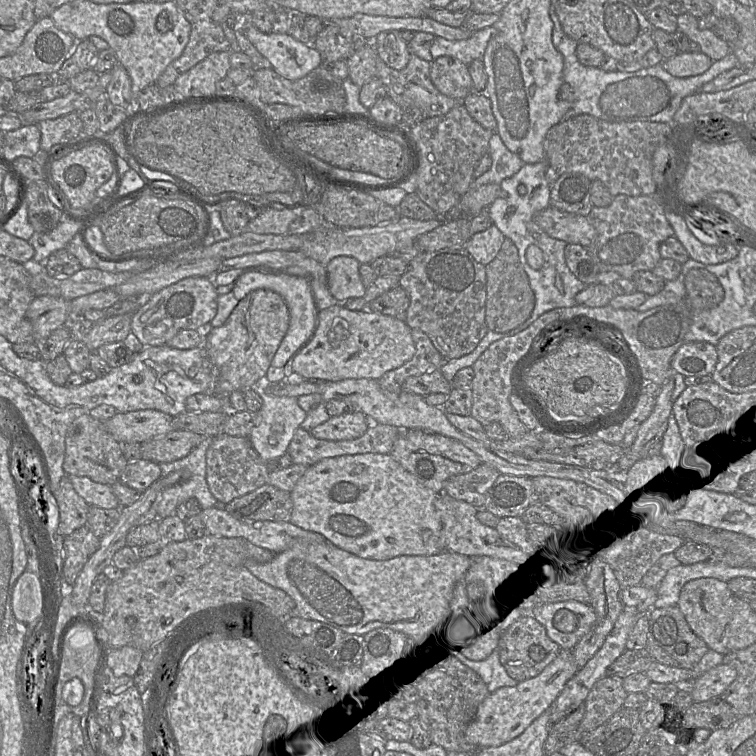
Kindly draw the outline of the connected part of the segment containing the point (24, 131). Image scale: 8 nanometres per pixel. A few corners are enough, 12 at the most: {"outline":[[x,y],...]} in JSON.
{"outline":[[38,124],[5,132],[2,154],[40,155]]}

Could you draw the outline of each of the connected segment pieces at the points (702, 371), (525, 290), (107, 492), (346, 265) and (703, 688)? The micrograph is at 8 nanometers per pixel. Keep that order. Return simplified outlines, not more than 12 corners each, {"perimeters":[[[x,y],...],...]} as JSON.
{"perimeters":[[[684,342],[670,361],[688,376],[711,375],[716,347]],[[513,241],[485,266],[488,330],[523,324],[534,293]],[[68,476],[90,505],[120,509],[111,485]],[[337,256],[327,285],[338,302],[364,297],[360,263]],[[725,663],[695,680],[693,702],[721,697],[736,677]]]}

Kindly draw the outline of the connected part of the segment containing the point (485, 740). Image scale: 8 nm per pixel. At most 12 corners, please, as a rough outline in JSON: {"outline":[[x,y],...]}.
{"outline":[[561,651],[539,675],[501,687],[465,731],[482,749],[515,739],[578,671]]}

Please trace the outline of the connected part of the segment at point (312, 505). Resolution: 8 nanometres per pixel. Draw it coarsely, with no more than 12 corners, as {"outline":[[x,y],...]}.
{"outline":[[390,454],[310,466],[290,522],[369,560],[442,549],[437,493]]}

